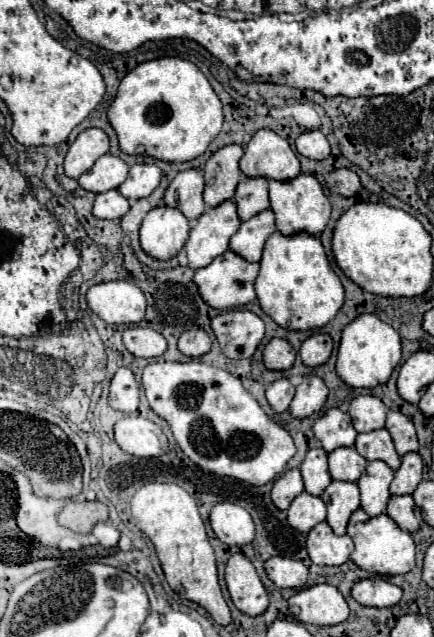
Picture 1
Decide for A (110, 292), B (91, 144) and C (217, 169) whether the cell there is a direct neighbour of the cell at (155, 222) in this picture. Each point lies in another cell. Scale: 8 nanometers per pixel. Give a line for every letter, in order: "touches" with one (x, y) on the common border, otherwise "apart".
A: apart
B: apart
C: apart

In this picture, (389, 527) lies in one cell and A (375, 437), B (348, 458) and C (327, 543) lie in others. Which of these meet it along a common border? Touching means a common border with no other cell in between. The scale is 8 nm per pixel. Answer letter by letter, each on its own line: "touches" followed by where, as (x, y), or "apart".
A: apart
B: apart
C: touches (353, 544)

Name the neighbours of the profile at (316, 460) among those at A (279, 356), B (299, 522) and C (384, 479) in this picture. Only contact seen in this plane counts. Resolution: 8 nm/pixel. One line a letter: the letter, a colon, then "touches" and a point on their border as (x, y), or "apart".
A: apart
B: touches (311, 493)
C: apart

